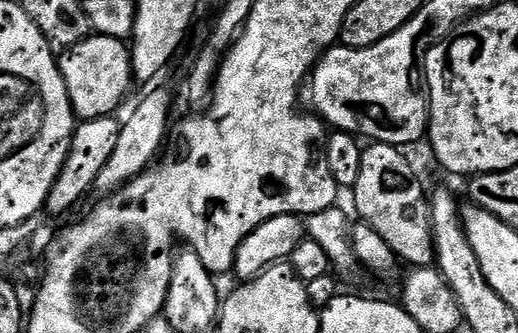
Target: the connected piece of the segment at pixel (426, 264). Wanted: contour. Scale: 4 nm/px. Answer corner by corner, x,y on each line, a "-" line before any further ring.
372,143
363,148
361,158
361,174
357,178
353,189
355,195
355,208
359,211
358,219
364,224
373,226
385,242
389,242
389,250
400,261
403,260
411,268
430,268
435,264
435,239
431,229
431,205
428,193
423,193
423,184
415,177
411,164
402,156
400,149
393,144

